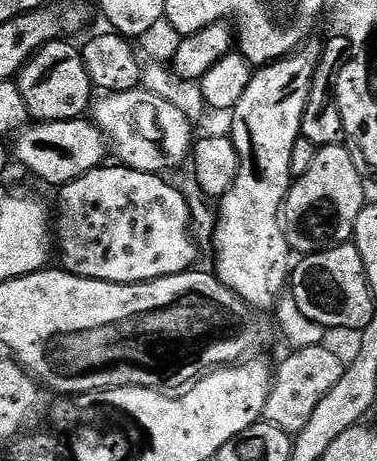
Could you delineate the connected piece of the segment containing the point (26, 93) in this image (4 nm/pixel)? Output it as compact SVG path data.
M65 41L48 42L42 46L16 75L23 104L27 104L30 119L37 122L70 122L72 118L82 117L94 101L95 87L84 67L81 50Z

